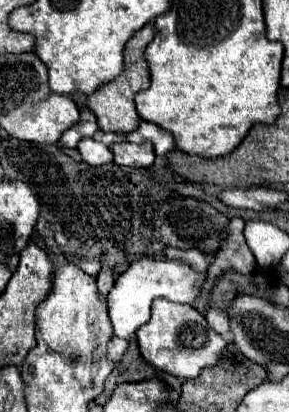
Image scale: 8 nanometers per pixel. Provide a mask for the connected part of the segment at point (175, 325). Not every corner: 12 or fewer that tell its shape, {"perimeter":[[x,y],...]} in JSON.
{"perimeter":[[164,299],[138,327],[142,357],[194,379],[226,341],[192,305]]}

